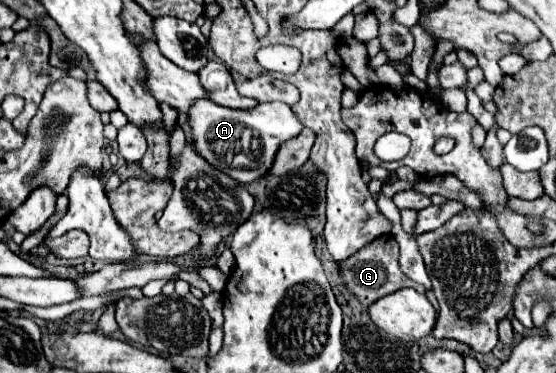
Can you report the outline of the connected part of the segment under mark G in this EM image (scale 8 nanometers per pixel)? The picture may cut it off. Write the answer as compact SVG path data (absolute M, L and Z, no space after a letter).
M391 234L387 236L379 236L375 242L367 244L363 250L355 252L343 266L341 266L341 278L347 286L347 290L351 290L355 294L355 298L361 302L361 304L373 304L375 300L391 294L391 292L397 292L401 288L415 288L419 294L425 294L425 288L413 280L409 280L401 268L399 268L399 244L395 242L395 238Z

